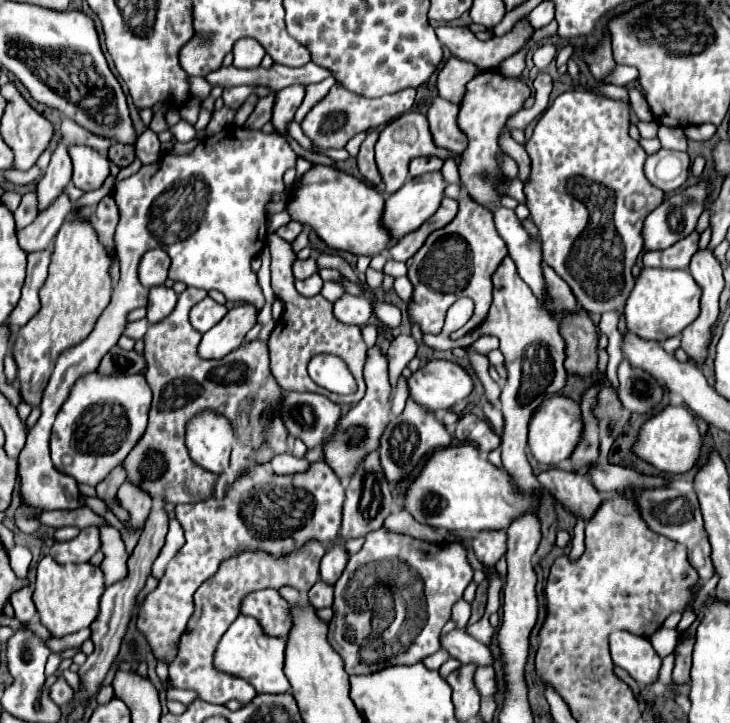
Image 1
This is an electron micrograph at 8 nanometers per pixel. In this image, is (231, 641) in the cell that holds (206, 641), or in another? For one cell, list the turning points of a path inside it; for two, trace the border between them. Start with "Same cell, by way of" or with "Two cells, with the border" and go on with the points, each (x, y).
Two cells, with the border (241, 613), (217, 643), (216, 651), (213, 651), (213, 669), (229, 674), (229, 677), (241, 678), (241, 681), (246, 681), (256, 690)

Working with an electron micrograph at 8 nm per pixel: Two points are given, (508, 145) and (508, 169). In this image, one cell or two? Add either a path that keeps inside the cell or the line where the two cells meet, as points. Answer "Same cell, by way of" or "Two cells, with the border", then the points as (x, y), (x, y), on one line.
Two cells, with the border (503, 153), (505, 155), (510, 156), (510, 158), (513, 158), (516, 161), (516, 164), (518, 165), (517, 177)

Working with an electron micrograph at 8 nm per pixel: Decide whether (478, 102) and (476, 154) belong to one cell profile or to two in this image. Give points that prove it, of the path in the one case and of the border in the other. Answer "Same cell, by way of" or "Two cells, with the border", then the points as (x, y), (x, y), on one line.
Same cell, by way of (479, 143)

